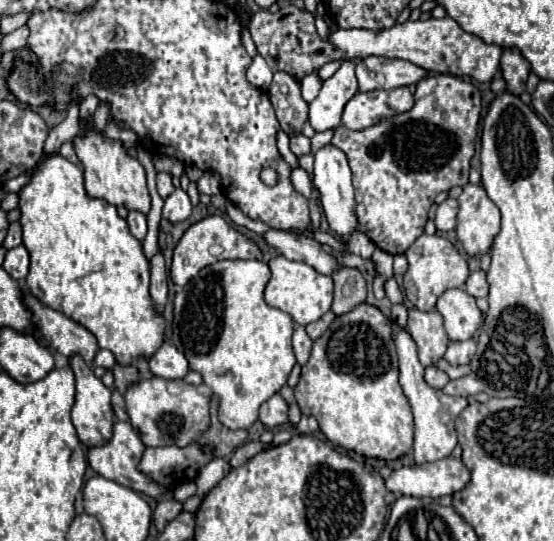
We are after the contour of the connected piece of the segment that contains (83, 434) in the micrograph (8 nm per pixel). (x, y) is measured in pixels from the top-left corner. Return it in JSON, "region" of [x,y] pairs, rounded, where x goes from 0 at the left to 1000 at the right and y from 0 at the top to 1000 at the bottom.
{"region":[[[132,654],[125,665],[125,677],[135,691],[135,750],[128,758],[128,780],[135,787],[135,799],[143,813],[153,824],[175,824],[197,817],[200,787],[204,787],[204,758],[200,758],[200,721],[168,691],[164,677],[153,673],[153,665],[143,654]]]}

